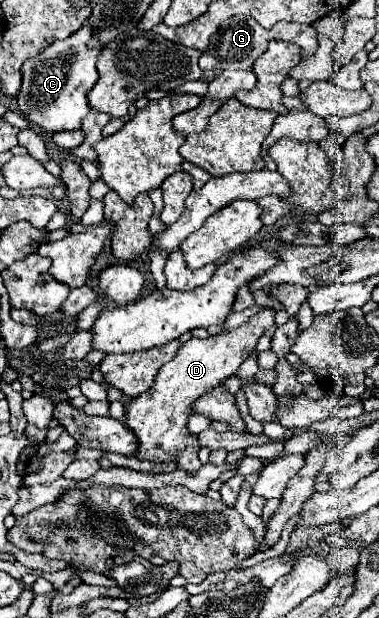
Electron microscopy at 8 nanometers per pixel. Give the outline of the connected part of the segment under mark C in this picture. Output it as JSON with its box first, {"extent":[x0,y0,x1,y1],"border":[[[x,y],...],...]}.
{"extent":[17,23,101,133],"border":[[[85,23],[77,33],[69,35],[67,39],[53,41],[43,53],[25,61],[21,67],[23,85],[17,95],[17,103],[21,113],[47,133],[55,131],[69,131],[79,129],[81,119],[89,113],[89,101],[85,93],[93,89],[97,83],[97,57],[101,49],[89,49],[89,37],[93,37],[93,29]]]}

